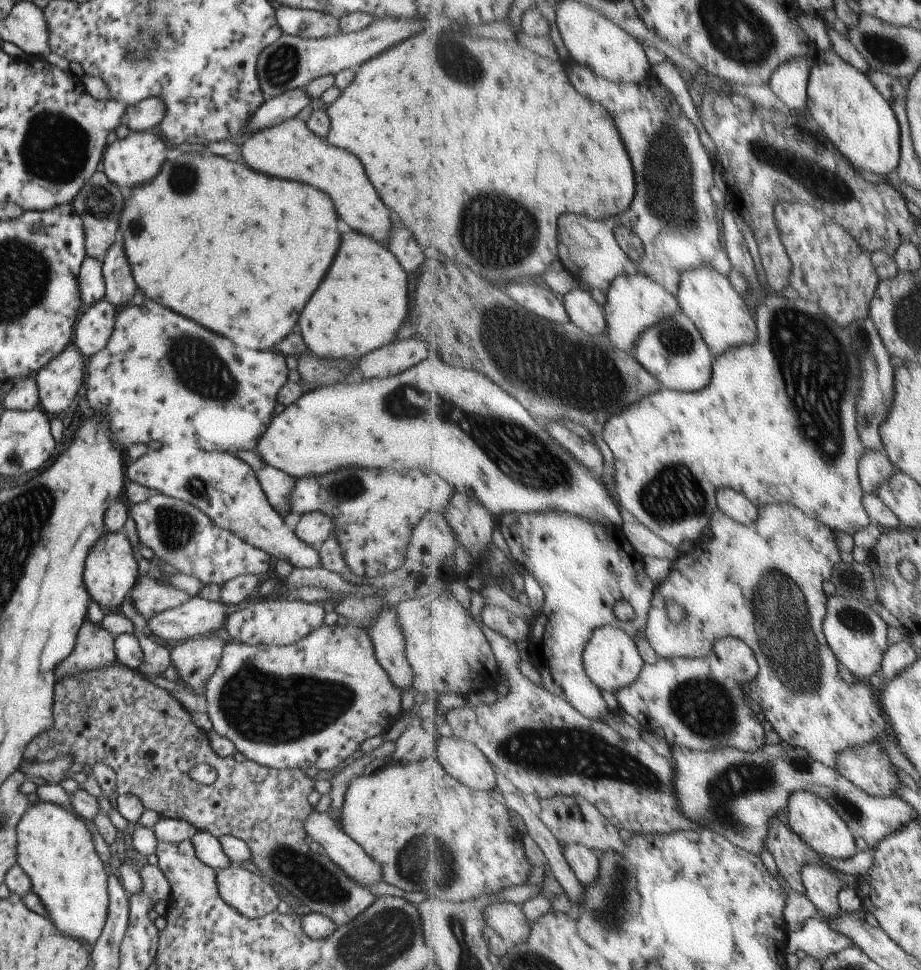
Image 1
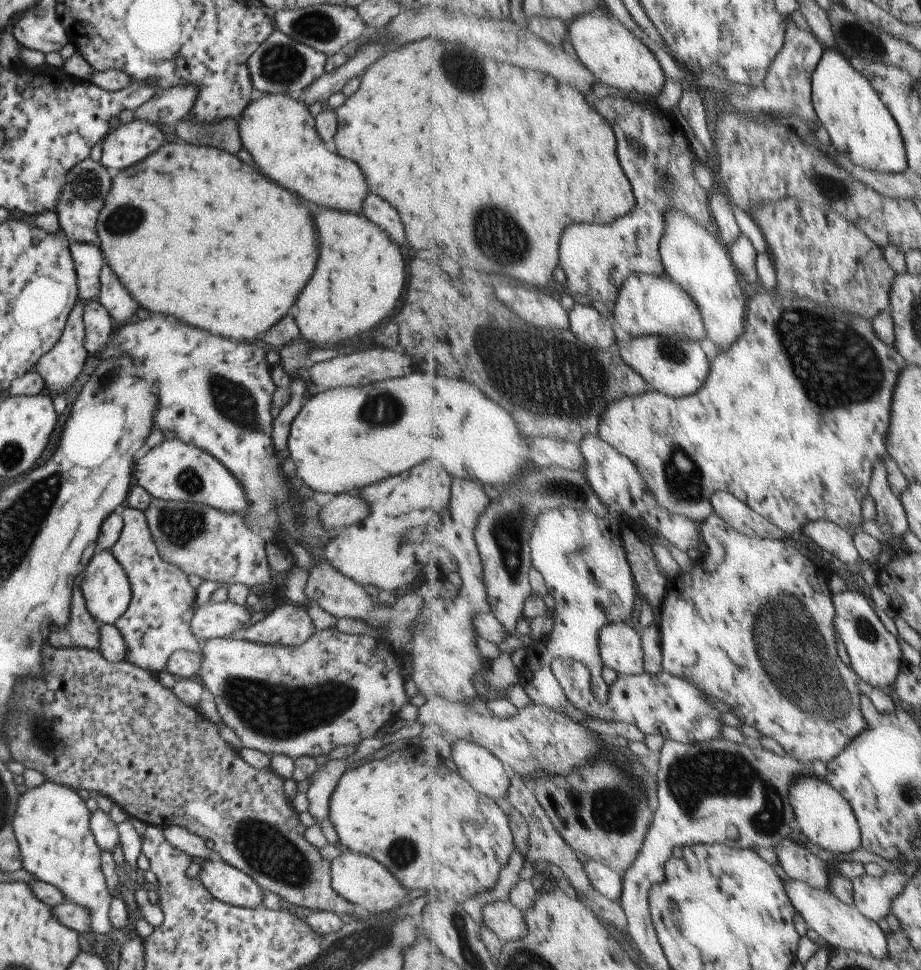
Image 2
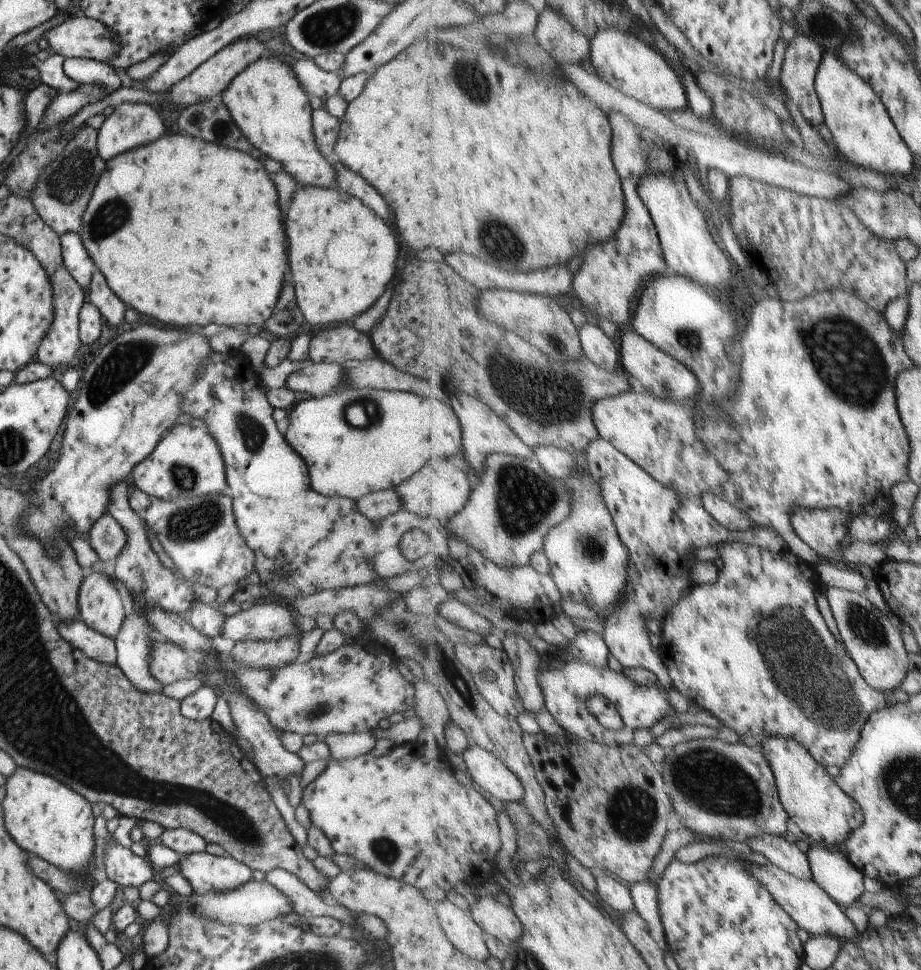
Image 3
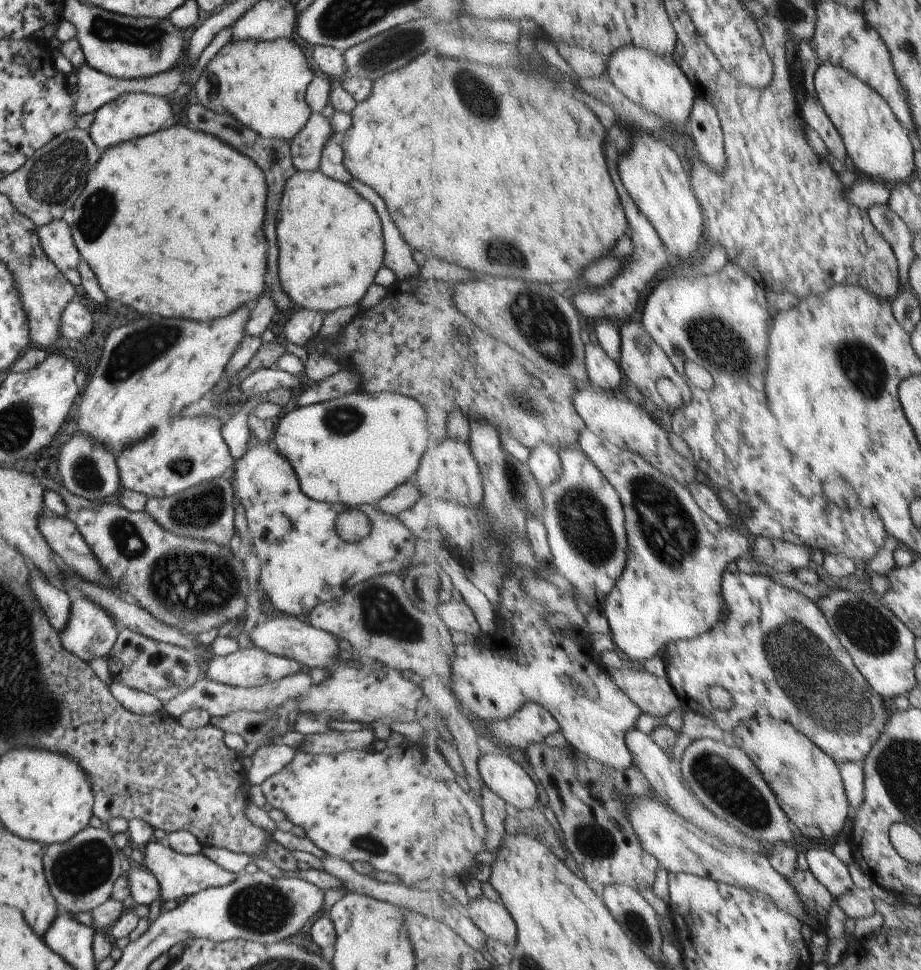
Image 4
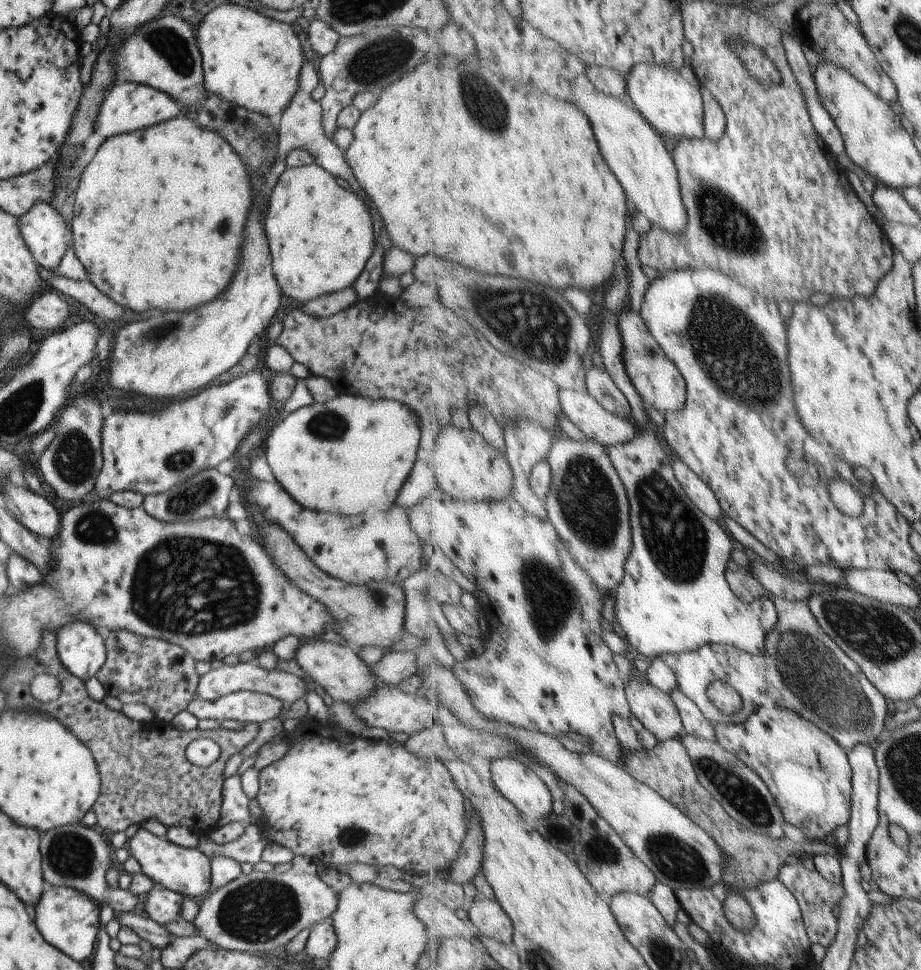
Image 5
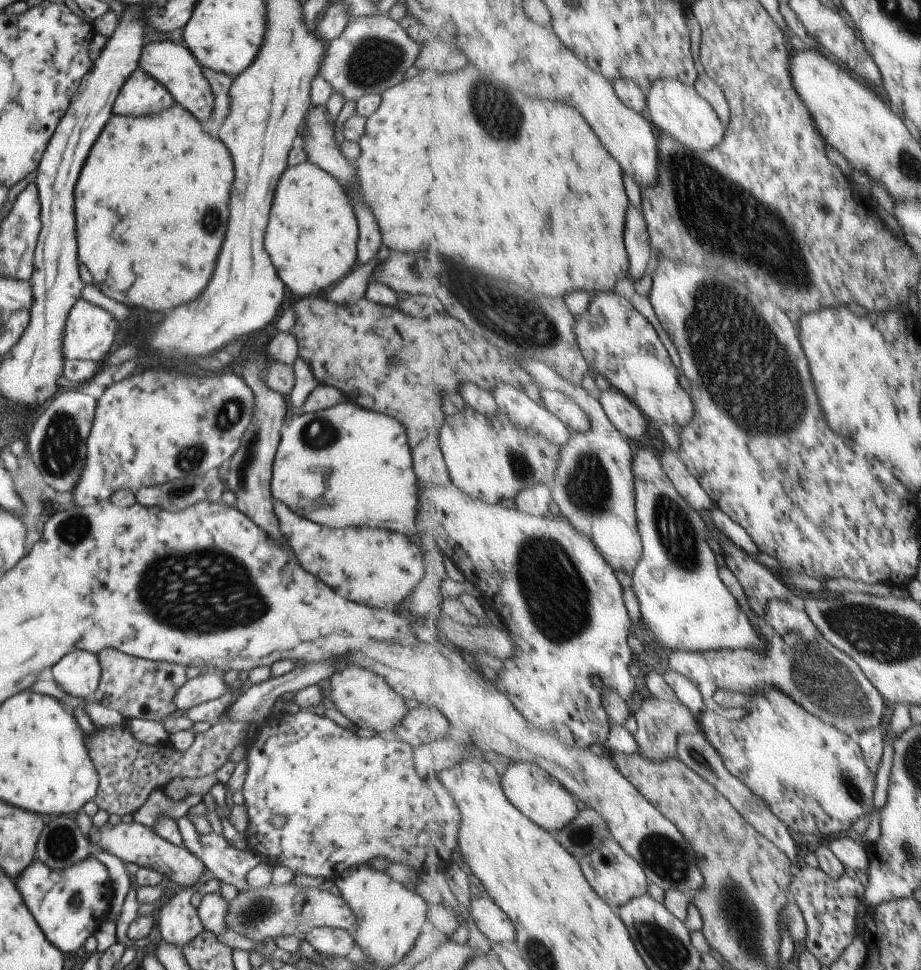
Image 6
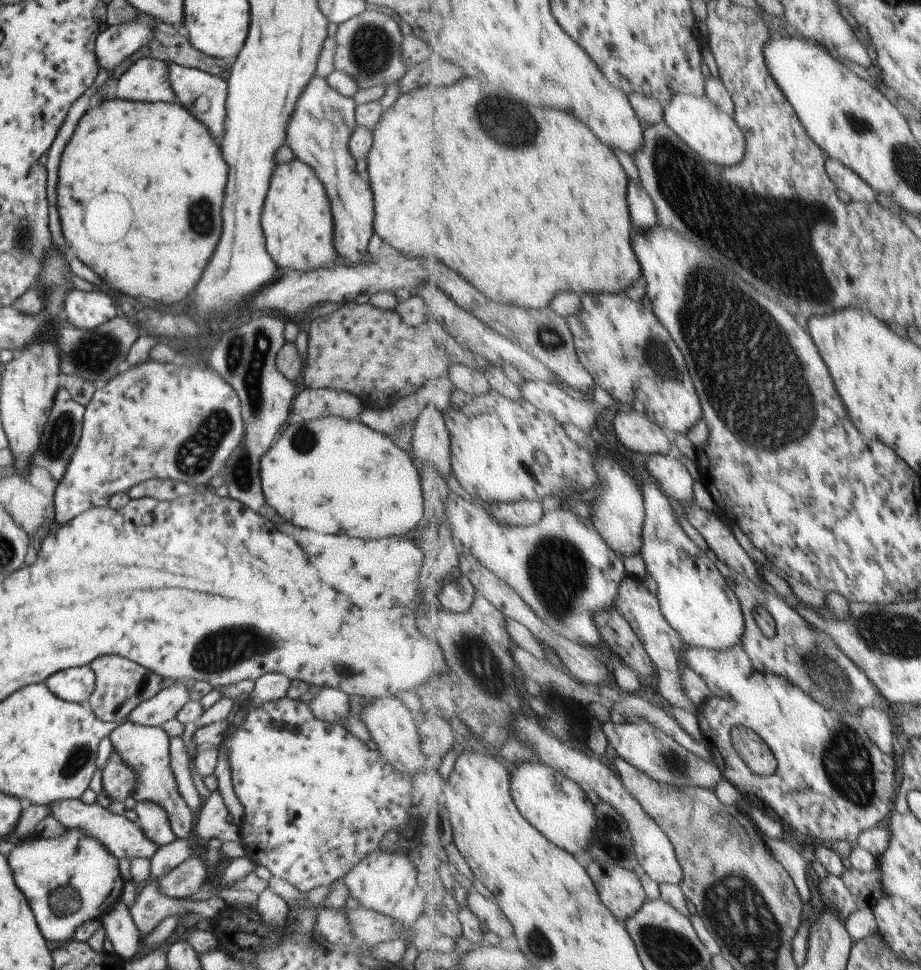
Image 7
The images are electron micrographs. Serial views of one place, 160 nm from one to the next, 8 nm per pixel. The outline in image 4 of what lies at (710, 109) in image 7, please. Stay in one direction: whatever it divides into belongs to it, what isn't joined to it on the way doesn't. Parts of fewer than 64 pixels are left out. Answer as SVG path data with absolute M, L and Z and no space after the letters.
M623 46L608 58L606 74L626 98L649 108L669 123L675 125L690 120L698 93L690 78L683 73L678 61L661 57L647 48Z

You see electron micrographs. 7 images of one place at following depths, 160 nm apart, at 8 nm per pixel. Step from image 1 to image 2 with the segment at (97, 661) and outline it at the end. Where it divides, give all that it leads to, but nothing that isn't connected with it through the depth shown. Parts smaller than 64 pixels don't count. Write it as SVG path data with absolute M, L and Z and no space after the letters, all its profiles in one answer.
M71 588L69 620L63 628L49 628L49 646L53 648L83 648L96 650L99 646L99 625L85 609L85 600L80 588Z

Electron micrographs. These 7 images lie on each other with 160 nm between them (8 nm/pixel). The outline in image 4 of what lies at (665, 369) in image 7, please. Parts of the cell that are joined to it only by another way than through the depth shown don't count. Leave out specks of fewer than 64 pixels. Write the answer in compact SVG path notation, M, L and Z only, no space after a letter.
M630 320L620 325L620 332L622 342L619 365L621 366L622 372L625 373L640 393L655 403L655 405L659 405L659 408L663 408L664 411L672 410L666 403L661 403L659 392L657 392L657 382L661 378L667 378L678 387L682 394L683 403L691 403L691 400L694 399L694 393L692 392L693 386L683 373L679 373L679 370L674 366L674 362L663 352L663 348L653 340L651 334L647 332L643 325L635 322L635 320Z

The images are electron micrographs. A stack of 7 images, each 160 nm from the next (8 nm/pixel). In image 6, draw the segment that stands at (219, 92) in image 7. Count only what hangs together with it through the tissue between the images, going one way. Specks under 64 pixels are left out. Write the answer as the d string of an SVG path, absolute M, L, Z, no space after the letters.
M171 41L150 42L140 50L139 68L162 84L167 92L187 112L190 112L199 122L212 118L214 96L209 83L202 75L201 66L196 58L184 47L183 43Z

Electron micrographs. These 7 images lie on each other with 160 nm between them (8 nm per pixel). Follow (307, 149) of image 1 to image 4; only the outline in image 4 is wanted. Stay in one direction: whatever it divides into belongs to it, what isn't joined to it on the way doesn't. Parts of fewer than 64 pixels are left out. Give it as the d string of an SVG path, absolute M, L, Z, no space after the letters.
M279 38L271 42L263 40L231 40L221 46L221 50L207 62L203 72L191 88L191 98L204 108L214 112L225 113L233 120L249 126L253 132L257 132L261 138L269 140L281 140L291 144L293 136L299 134L299 130L305 126L310 109L305 103L305 90L313 81L314 75L311 73L303 52L293 40Z

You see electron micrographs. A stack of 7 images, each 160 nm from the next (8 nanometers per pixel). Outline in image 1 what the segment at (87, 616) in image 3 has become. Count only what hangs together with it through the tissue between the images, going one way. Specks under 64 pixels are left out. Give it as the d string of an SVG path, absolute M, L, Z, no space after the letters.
M104 532L95 540L91 552L87 552L82 571L82 582L87 588L87 594L91 601L97 604L104 612L118 610L121 602L125 600L125 594L136 582L137 566L127 536L117 532Z

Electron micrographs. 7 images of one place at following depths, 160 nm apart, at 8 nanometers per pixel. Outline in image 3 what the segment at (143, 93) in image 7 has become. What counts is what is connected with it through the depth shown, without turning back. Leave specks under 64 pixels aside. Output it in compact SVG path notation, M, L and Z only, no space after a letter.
M125 101L117 105L113 111L104 118L101 126L96 130L95 150L100 159L109 160L117 156L119 152L125 152L129 148L147 144L163 134L163 123L159 114L147 103Z

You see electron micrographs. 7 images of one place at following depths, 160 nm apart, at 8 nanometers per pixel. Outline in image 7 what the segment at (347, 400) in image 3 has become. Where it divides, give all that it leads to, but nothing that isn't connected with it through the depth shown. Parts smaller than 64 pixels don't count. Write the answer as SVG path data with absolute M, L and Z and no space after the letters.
M322 417L311 421L299 421L285 426L285 430L273 442L273 445L260 457L258 465L258 478L260 490L264 502L275 511L275 513L293 527L309 530L323 535L344 535L350 538L378 539L390 536L414 535L415 530L421 524L424 517L424 502L428 495L428 485L424 476L408 451L401 448L396 440L391 440L384 434L372 431L368 426L356 420L347 421L338 417Z

